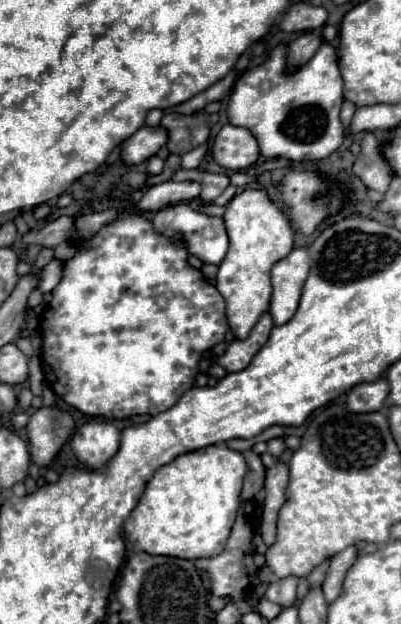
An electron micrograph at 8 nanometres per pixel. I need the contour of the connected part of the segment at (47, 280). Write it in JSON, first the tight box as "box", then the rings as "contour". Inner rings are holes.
{"box":[38,260,64,294],"contour":[[[50,260],[50,262],[42,268],[40,284],[38,284],[38,290],[40,290],[42,294],[52,292],[52,290],[54,290],[54,286],[60,282],[62,266],[64,266],[64,262],[62,262],[62,260]]]}

